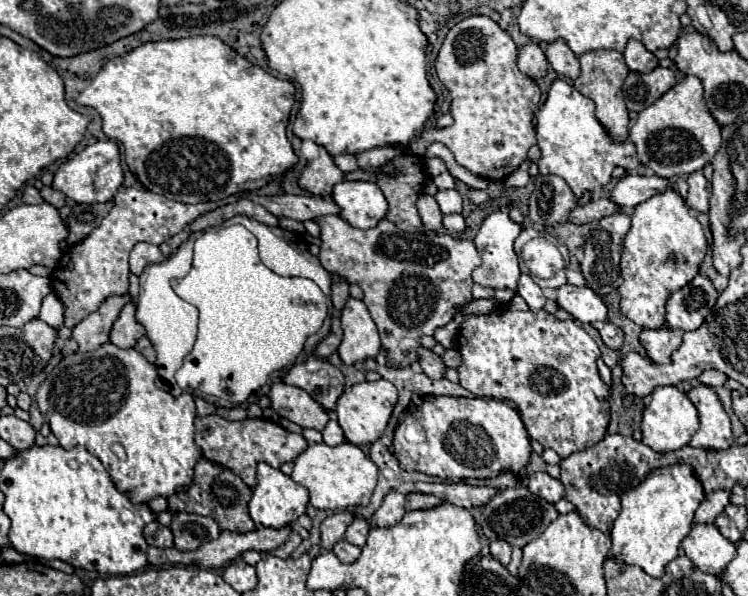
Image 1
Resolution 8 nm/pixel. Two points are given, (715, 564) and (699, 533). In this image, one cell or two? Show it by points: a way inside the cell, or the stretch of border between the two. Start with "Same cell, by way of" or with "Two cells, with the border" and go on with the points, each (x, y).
Same cell, by way of (711, 545)

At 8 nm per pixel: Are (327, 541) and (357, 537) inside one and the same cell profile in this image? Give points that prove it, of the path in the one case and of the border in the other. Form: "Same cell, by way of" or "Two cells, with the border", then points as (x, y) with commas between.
Two cells, with the border (344, 538), (346, 534), (346, 529), (354, 522), (354, 519), (357, 515)

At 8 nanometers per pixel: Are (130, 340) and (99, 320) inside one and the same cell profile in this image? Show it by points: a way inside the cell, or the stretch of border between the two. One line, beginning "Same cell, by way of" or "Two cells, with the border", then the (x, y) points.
Two cells, with the border (109, 342), (113, 322), (118, 318), (122, 307), (129, 302)

